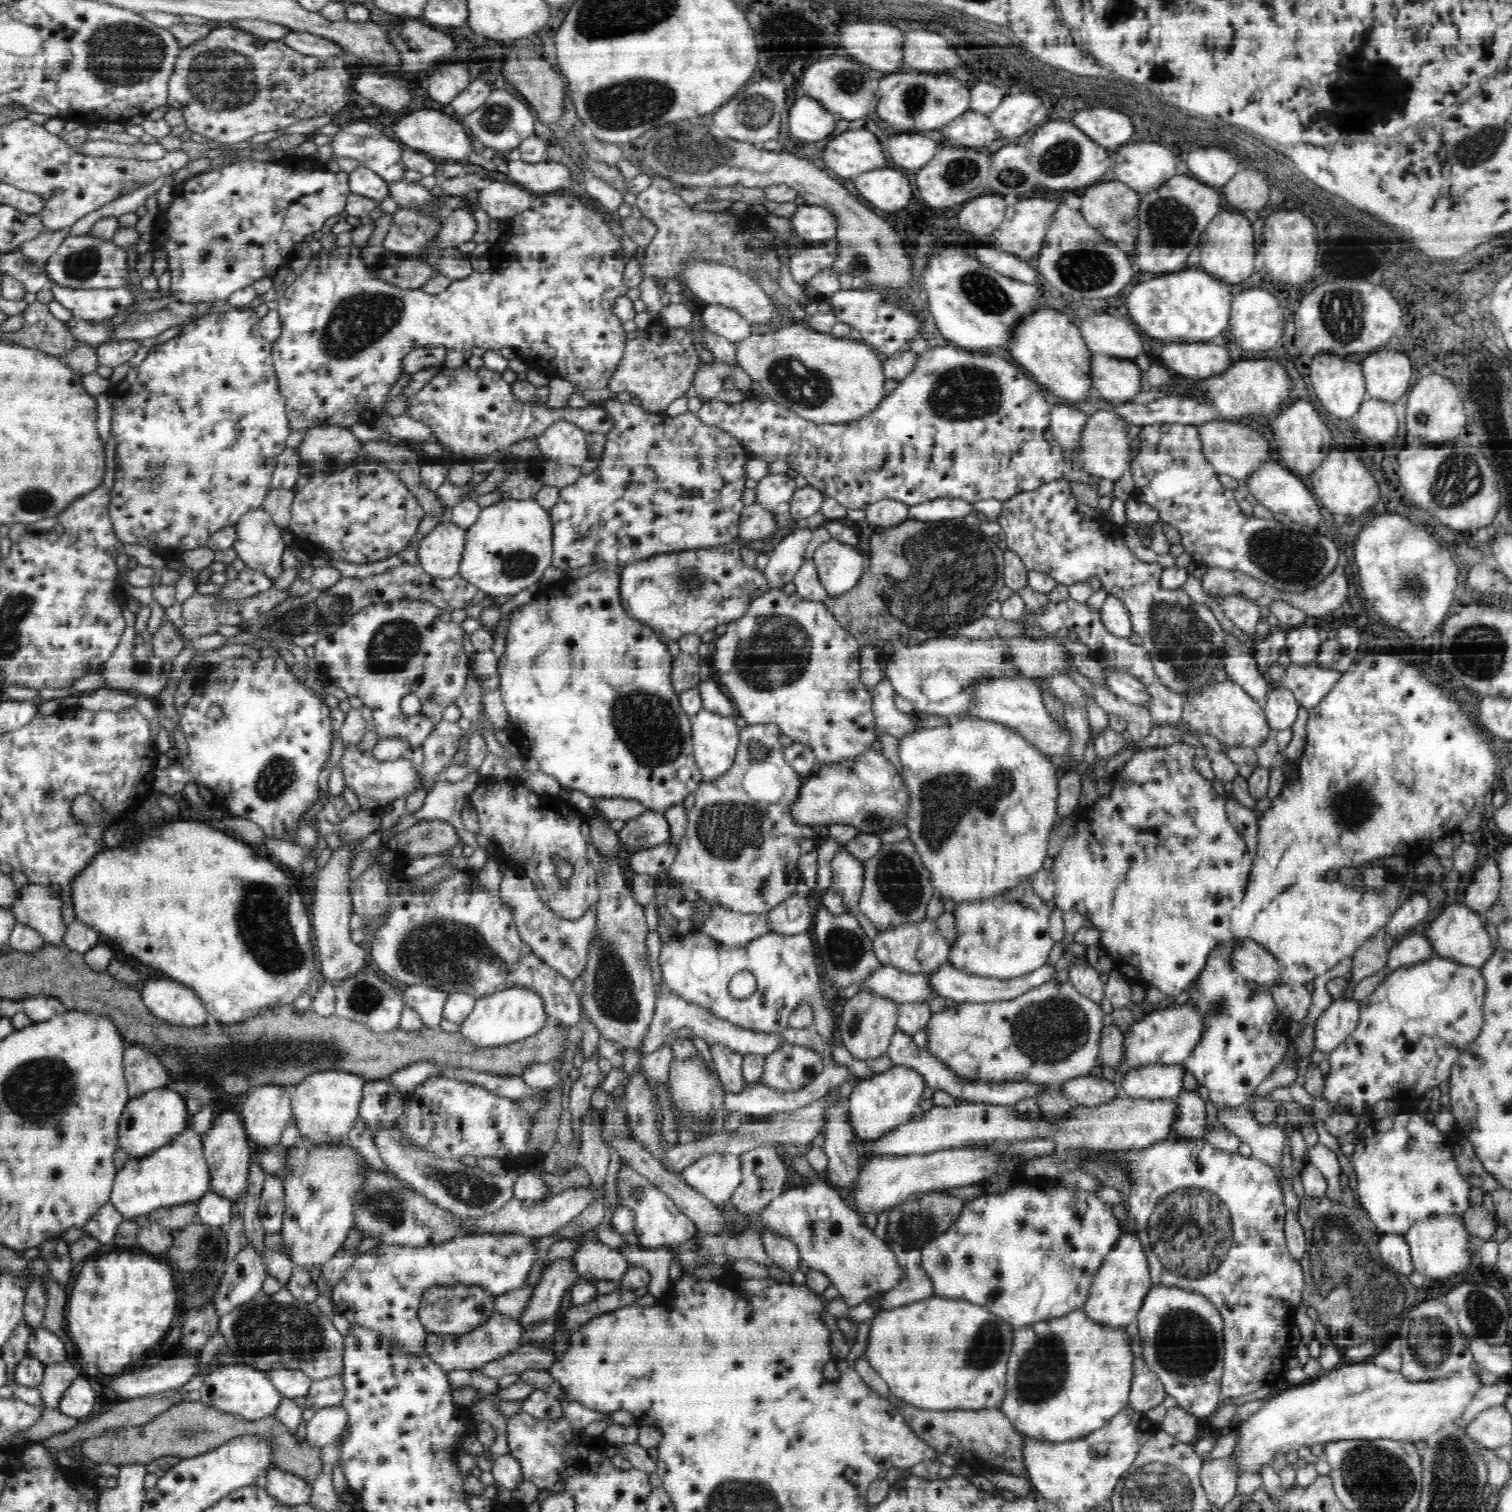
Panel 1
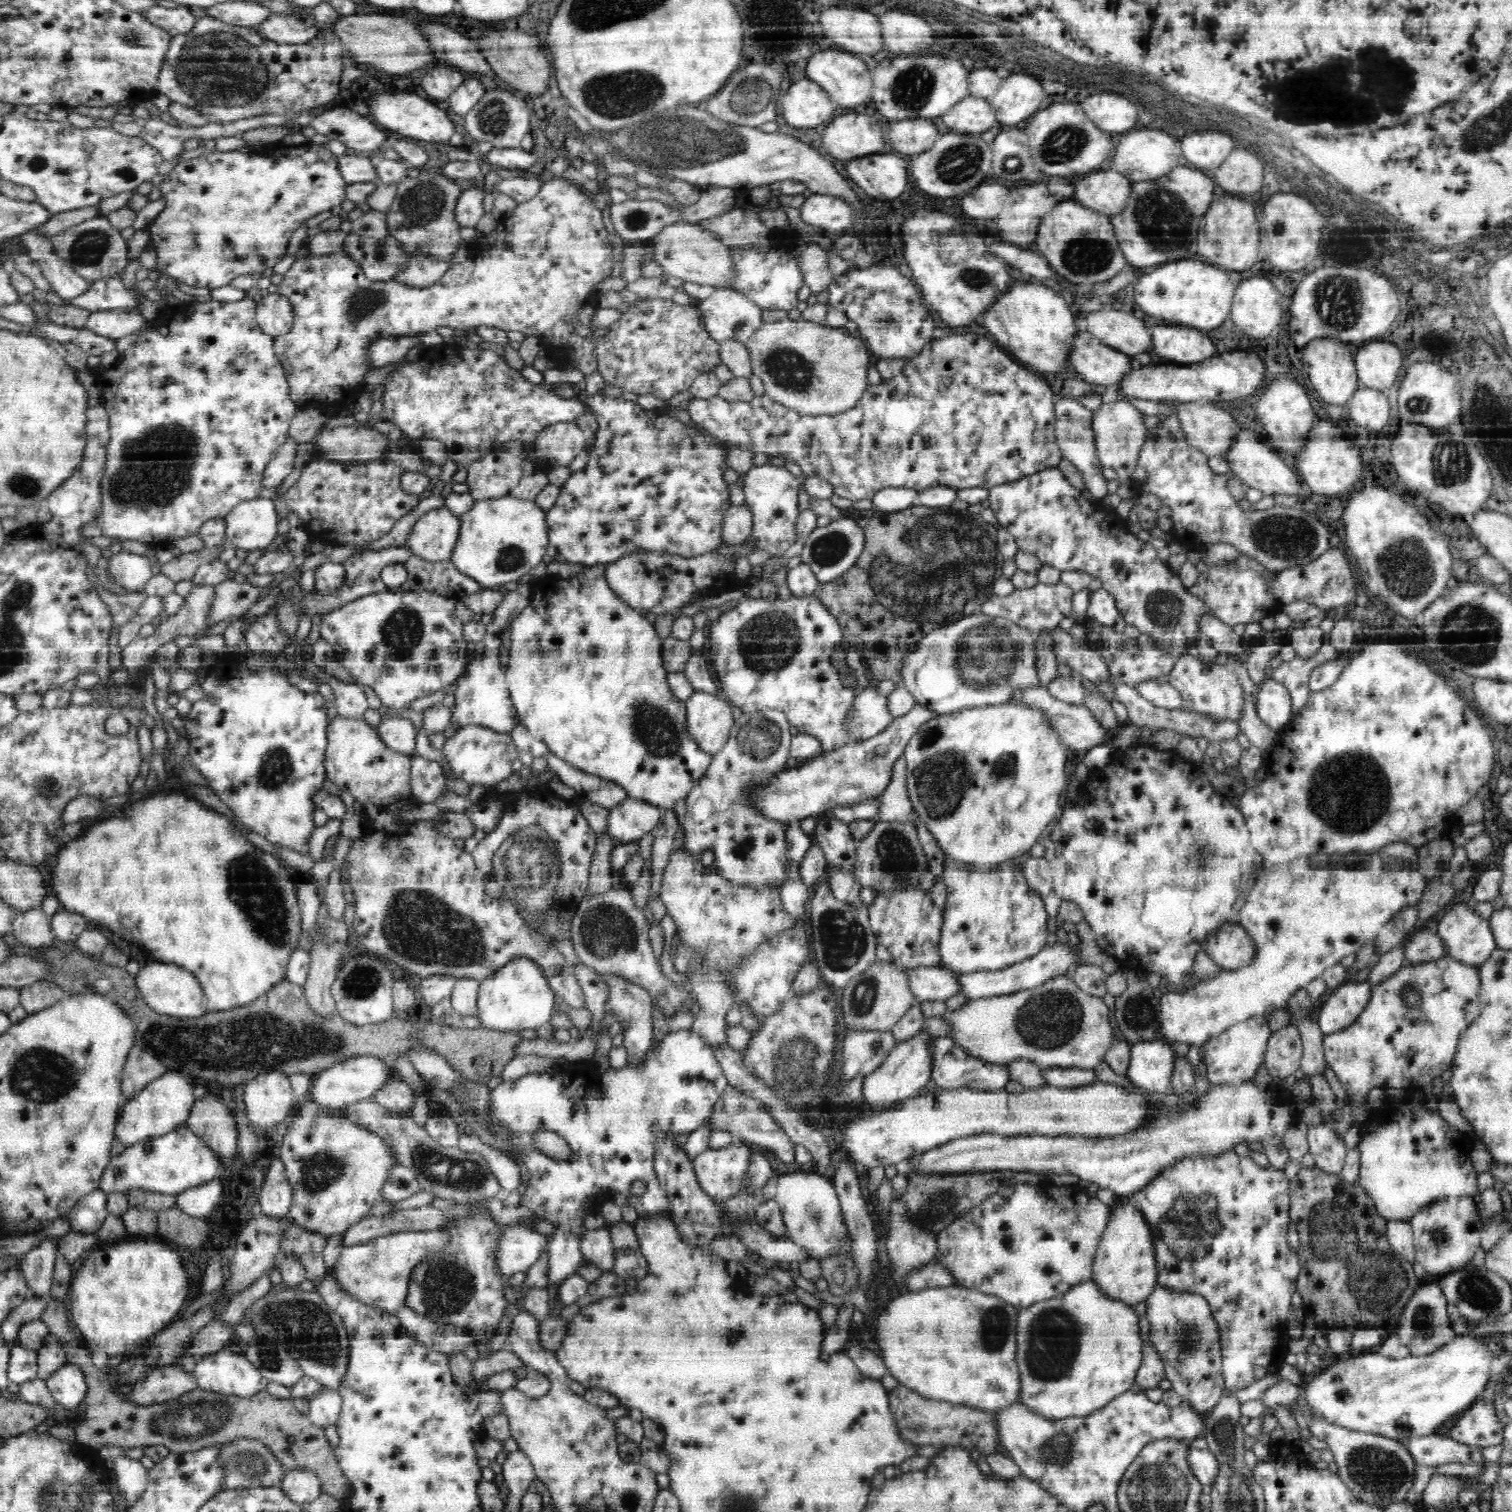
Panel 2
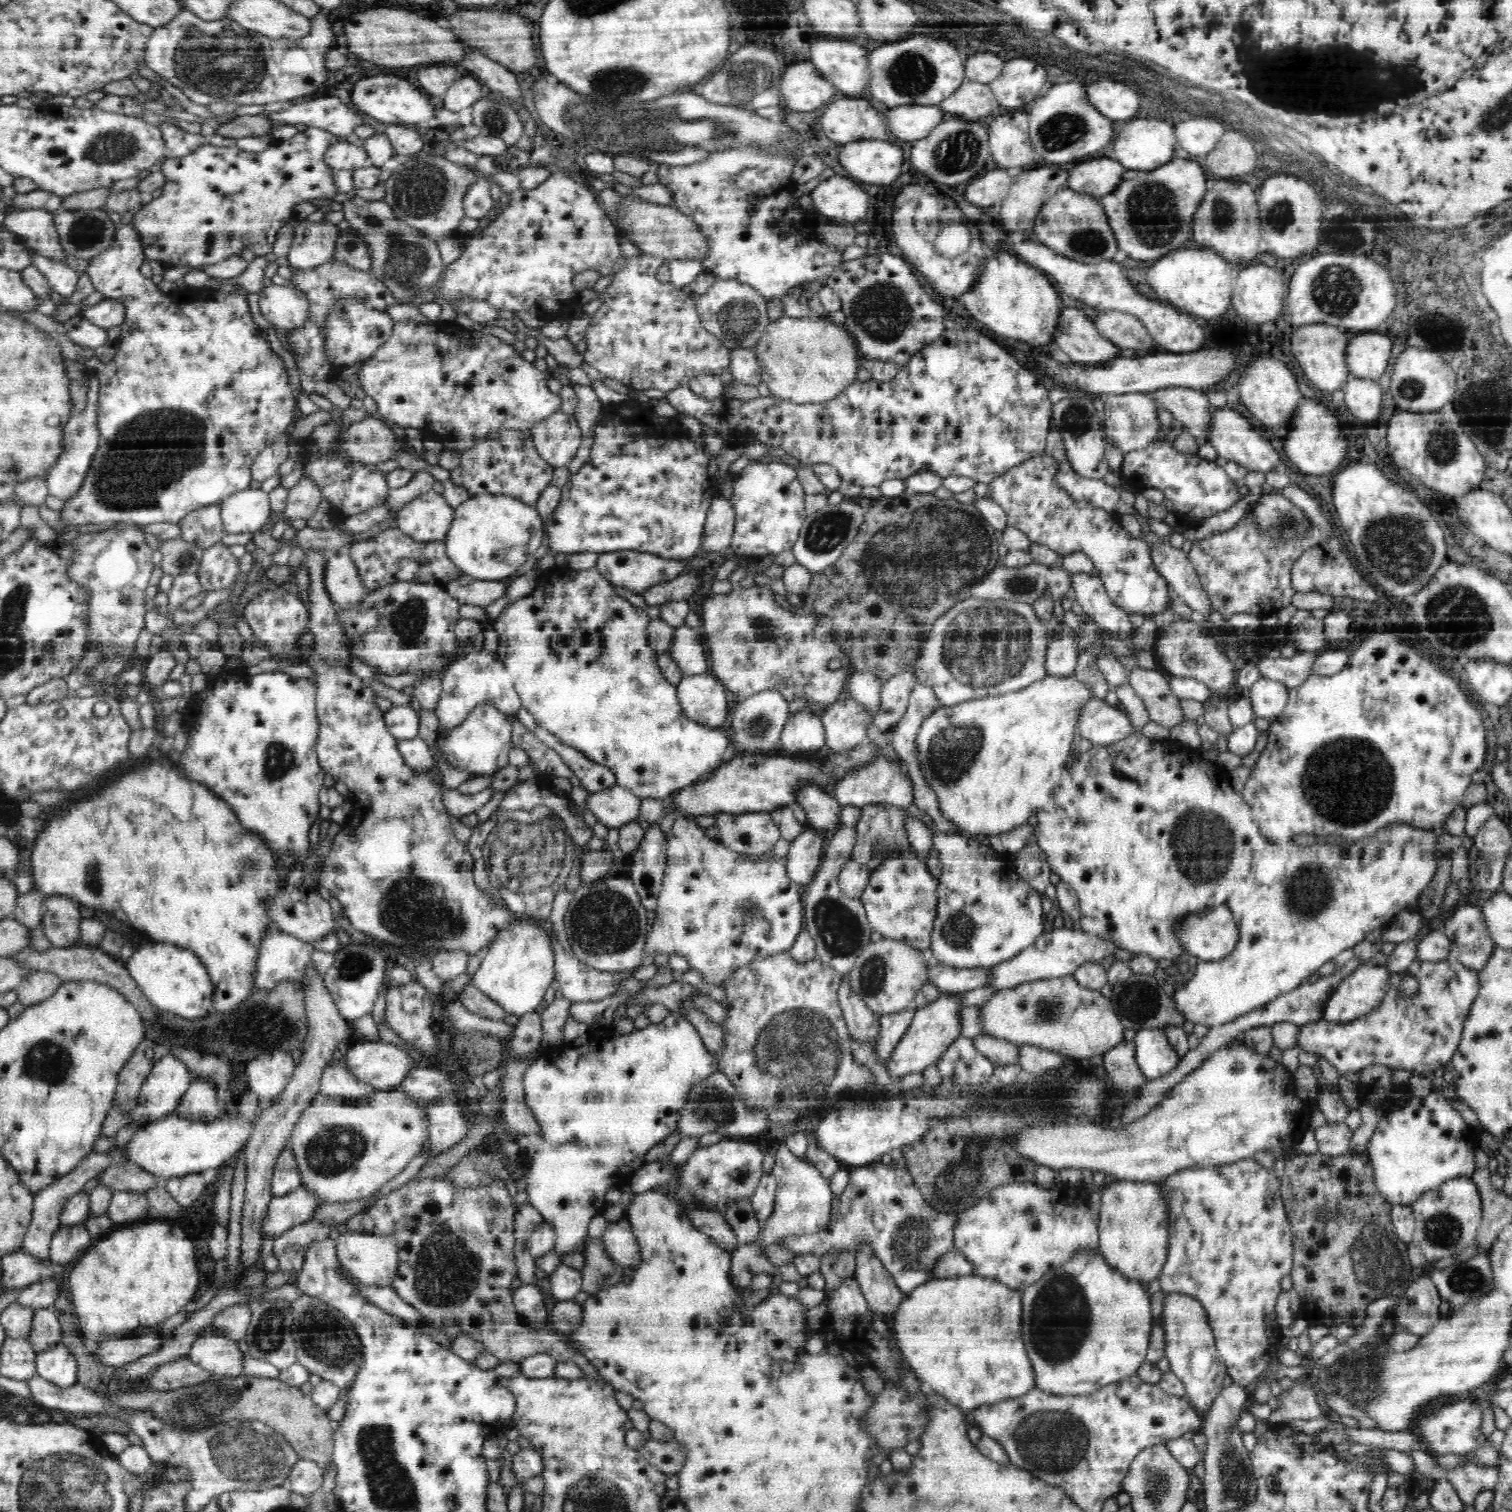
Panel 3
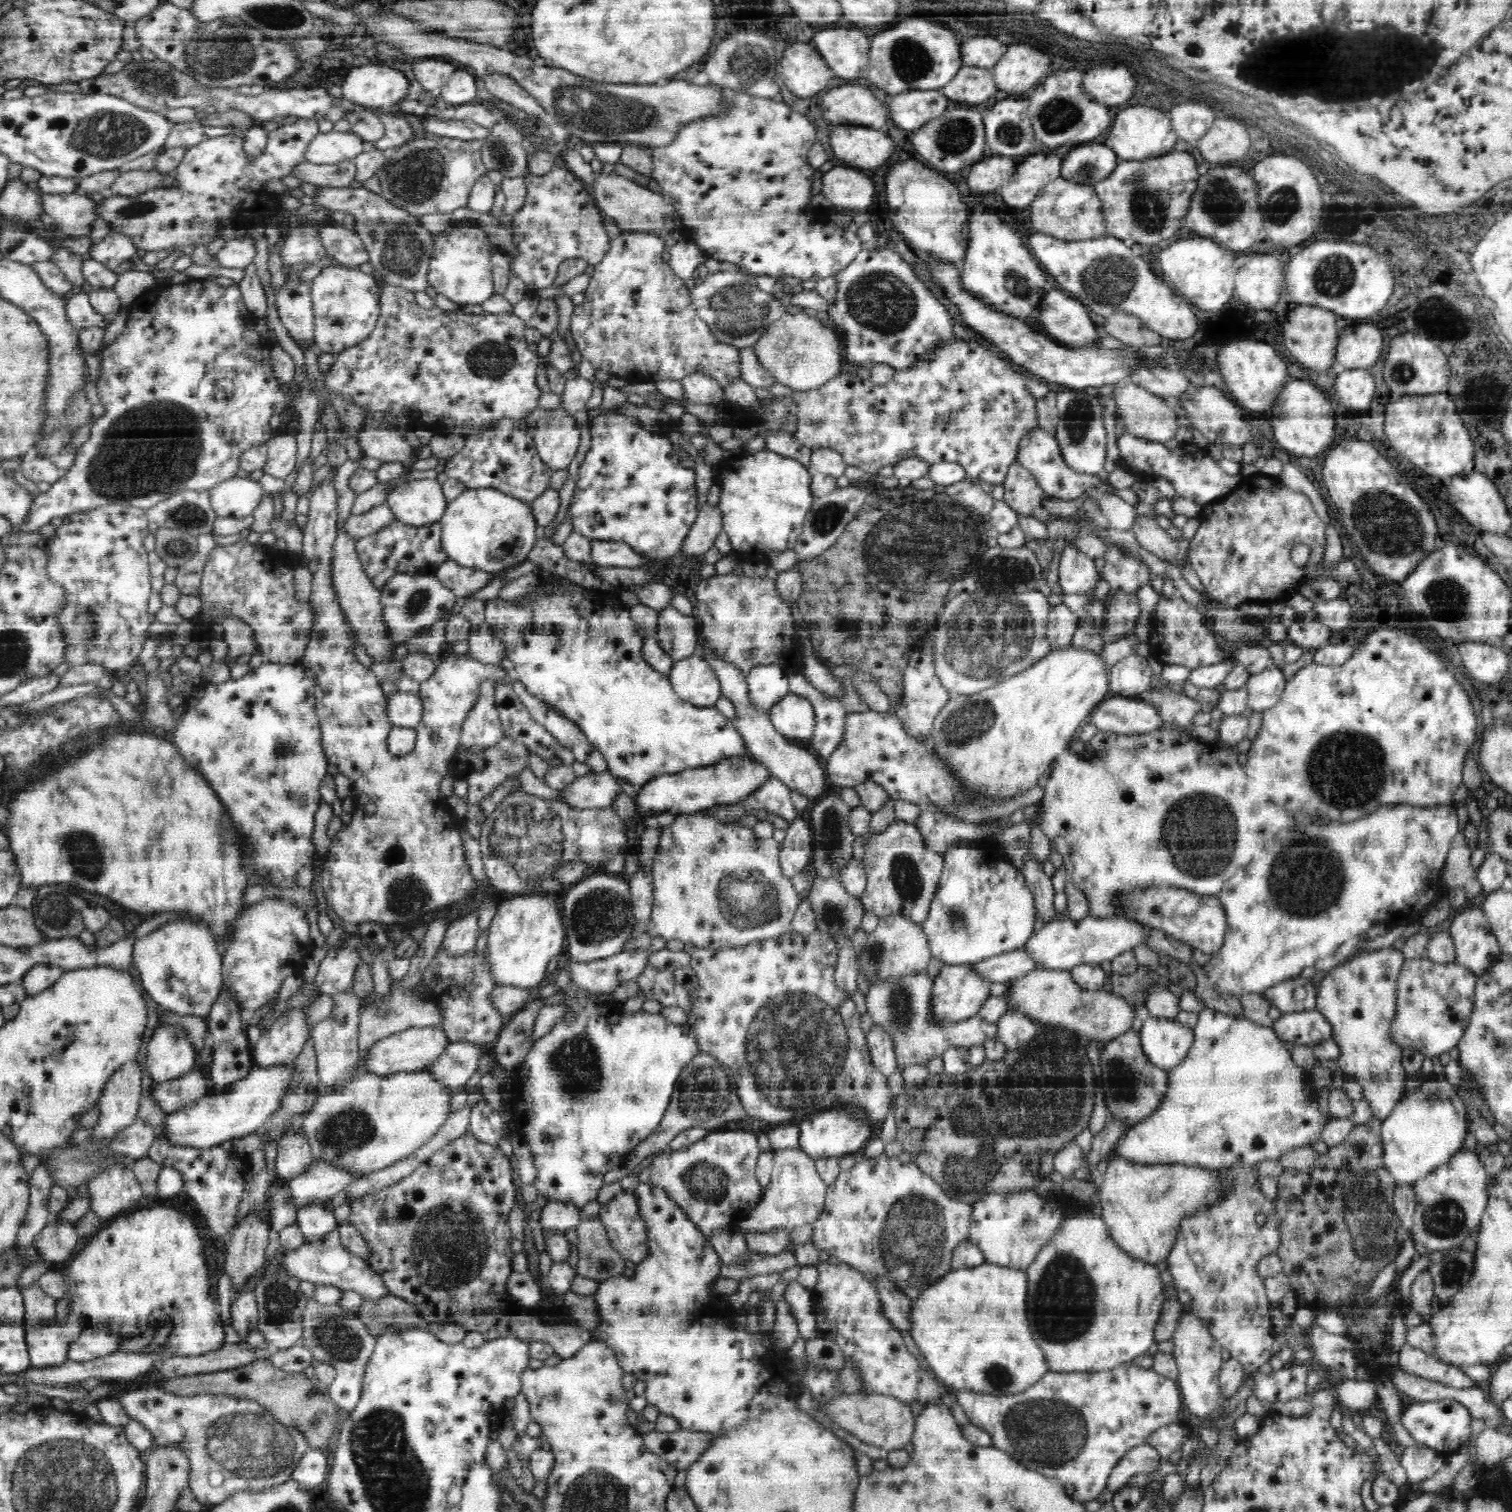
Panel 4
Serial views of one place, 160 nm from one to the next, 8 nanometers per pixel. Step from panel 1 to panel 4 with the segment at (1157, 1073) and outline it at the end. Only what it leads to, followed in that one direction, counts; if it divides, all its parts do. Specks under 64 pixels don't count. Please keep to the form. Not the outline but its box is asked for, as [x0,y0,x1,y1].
[1139,1017,1194,1074]

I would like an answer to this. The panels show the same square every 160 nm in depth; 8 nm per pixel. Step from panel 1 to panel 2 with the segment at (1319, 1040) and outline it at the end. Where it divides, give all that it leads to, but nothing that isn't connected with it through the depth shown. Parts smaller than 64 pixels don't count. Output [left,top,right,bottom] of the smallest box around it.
[1317,980,1373,1036]

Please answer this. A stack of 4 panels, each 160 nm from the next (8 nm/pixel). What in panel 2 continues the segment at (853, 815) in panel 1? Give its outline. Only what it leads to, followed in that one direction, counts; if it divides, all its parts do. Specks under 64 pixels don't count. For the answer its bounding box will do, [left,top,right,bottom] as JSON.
[747,704,935,824]

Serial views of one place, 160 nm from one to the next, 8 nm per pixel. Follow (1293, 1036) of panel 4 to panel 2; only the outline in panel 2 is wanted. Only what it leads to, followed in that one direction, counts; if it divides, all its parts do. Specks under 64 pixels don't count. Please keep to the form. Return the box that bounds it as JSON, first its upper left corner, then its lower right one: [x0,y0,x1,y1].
[1323,957,1482,1106]

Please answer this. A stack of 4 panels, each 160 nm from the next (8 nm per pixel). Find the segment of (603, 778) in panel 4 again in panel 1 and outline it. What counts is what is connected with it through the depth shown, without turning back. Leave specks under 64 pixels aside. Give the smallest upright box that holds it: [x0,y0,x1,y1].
[617,809,671,853]

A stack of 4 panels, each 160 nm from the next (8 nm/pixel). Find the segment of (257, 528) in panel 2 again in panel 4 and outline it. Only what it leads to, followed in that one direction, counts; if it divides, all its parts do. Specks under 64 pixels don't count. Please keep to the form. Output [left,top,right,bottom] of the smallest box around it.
[209,476,264,518]

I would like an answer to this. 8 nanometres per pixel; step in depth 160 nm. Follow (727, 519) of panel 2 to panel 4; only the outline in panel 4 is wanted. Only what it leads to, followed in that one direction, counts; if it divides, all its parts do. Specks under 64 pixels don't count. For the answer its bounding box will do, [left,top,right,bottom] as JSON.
[680,503,722,555]

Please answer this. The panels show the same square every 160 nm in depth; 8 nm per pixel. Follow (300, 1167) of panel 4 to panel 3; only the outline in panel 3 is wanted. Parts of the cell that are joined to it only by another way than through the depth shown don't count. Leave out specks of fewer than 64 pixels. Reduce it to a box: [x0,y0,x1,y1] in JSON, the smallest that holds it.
[271,1149,300,1196]

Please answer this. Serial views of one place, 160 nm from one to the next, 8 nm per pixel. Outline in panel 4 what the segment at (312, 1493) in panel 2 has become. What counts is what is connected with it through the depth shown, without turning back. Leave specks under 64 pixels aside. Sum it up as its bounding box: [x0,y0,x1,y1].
[292,1447,329,1491]

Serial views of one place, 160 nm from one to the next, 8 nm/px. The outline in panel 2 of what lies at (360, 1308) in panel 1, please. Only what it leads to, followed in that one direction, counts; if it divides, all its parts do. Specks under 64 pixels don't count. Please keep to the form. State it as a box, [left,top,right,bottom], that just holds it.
[332,1224,549,1315]

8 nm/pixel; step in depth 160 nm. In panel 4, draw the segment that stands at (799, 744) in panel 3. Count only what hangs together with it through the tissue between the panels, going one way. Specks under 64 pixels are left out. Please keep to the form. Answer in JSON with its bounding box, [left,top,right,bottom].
[770,692,816,746]

